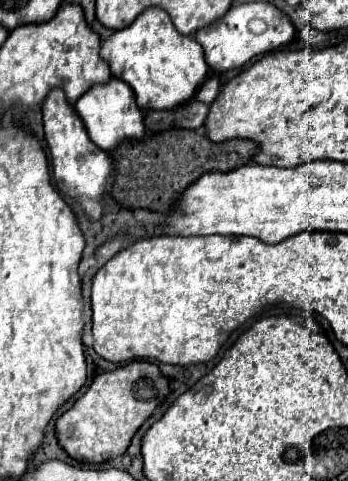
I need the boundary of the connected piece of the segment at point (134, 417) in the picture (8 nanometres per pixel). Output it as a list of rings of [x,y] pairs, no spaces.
[[[131,361],[115,371],[101,373],[75,405],[57,419],[61,447],[81,463],[103,463],[123,455],[137,429],[151,417],[155,407],[167,397],[169,383],[155,363]]]

